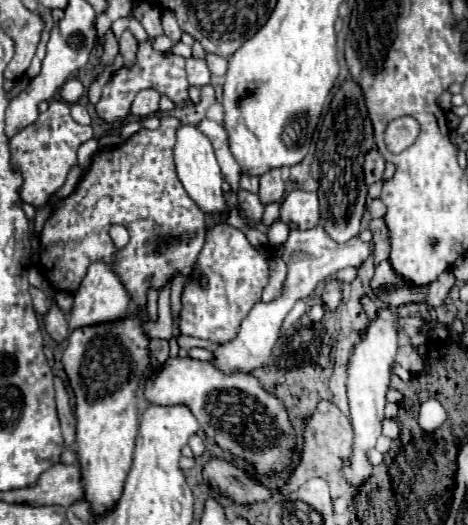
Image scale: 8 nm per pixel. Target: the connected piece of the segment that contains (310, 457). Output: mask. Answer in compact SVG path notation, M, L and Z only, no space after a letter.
M320 401L314 415L306 421L304 429L304 453L300 467L292 473L290 483L286 485L286 491L296 491L304 481L312 477L324 477L330 483L332 497L336 499L338 495L346 495L352 487L342 481L342 459L348 459L352 455L352 441L354 441L354 429L348 421L348 417L330 401Z

